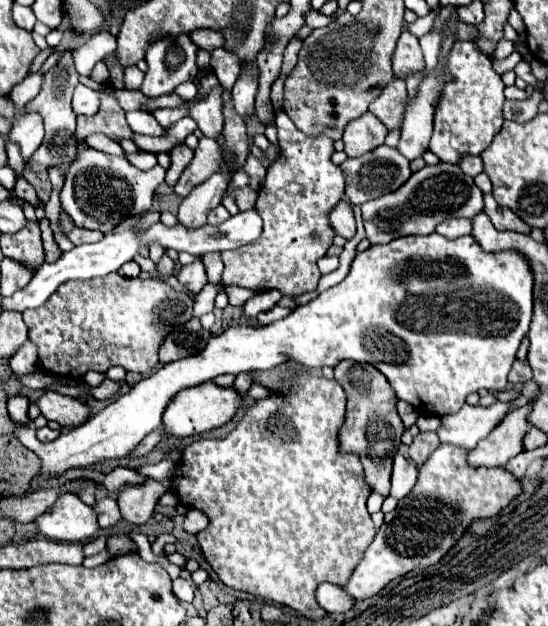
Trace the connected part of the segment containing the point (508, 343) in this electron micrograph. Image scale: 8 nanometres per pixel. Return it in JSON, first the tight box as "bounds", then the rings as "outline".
{"bounds":[16,233,532,491],"outline":[[[438,233],[426,237],[406,235],[386,245],[372,245],[370,249],[356,253],[350,273],[342,283],[322,291],[314,301],[296,307],[286,319],[274,321],[266,327],[228,327],[222,335],[214,335],[202,353],[162,365],[154,375],[144,377],[104,411],[88,419],[84,425],[62,433],[56,441],[42,443],[36,437],[34,425],[18,425],[16,437],[40,459],[40,471],[30,481],[28,491],[38,491],[44,483],[60,477],[68,469],[88,467],[104,459],[128,457],[132,449],[136,449],[136,445],[162,423],[162,413],[178,391],[212,381],[224,373],[238,375],[242,371],[274,369],[282,365],[282,361],[294,361],[304,367],[336,367],[344,359],[370,363],[386,375],[388,383],[402,401],[416,407],[418,397],[430,413],[456,413],[464,405],[468,393],[476,393],[480,389],[496,393],[506,387],[506,377],[516,359],[520,341],[528,335],[532,317],[532,285],[532,263],[526,255],[514,249],[486,253],[472,235],[458,239],[446,239]]]}

